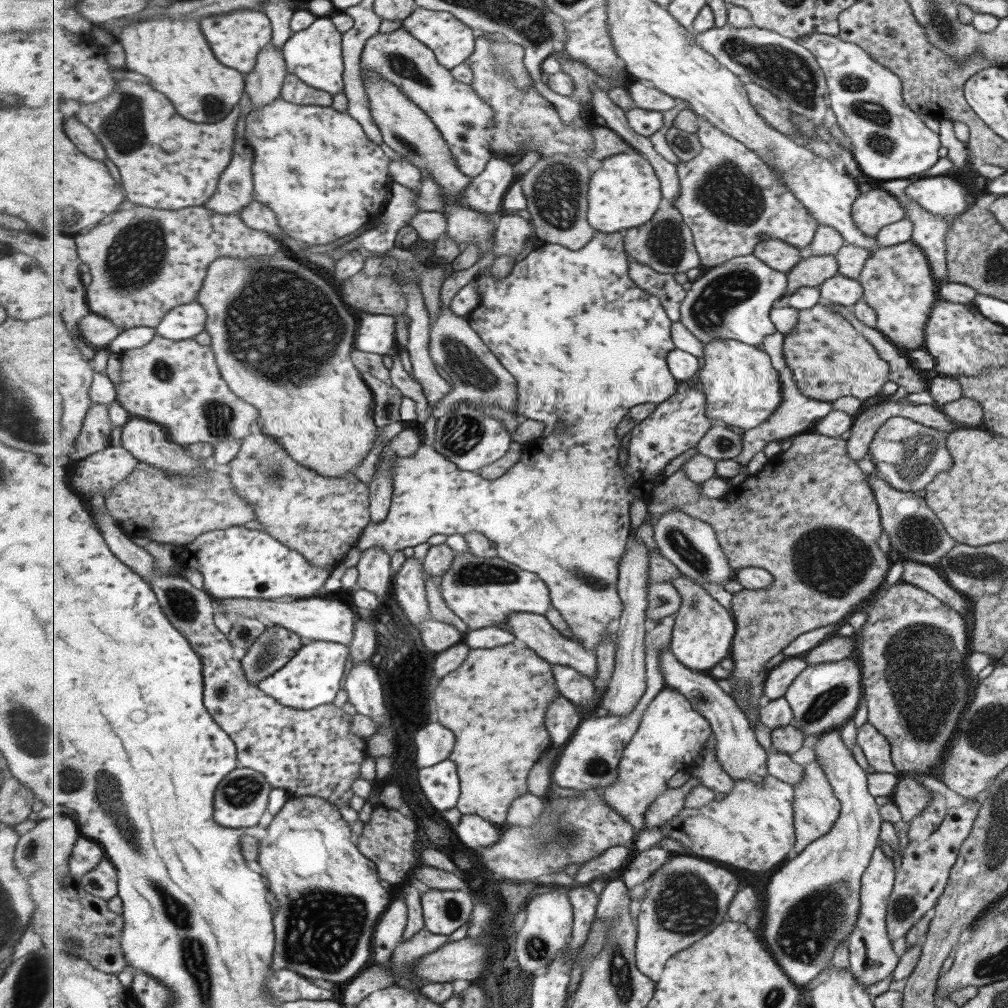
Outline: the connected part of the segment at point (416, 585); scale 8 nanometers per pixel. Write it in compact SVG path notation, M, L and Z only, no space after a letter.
M412 557L405 560L401 567L393 579L393 590L406 619L419 629L421 624L433 620L425 588L429 574L424 569L423 560Z

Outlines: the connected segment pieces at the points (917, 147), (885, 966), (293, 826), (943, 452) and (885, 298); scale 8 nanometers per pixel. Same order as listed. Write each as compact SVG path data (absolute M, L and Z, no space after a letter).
M814 34L803 36L797 42L811 51L815 63L825 76L825 99L829 114L834 114L836 124L849 140L852 157L860 172L881 181L895 180L925 172L937 162L937 149L940 148L938 134L928 130L923 124L923 119L902 102L901 84L892 72L876 64L859 46L851 42L842 42L837 36Z
M875 847L873 858L866 867L865 874L861 876L859 896L861 897L861 910L858 911L853 930L845 944L849 952L849 971L854 974L859 985L867 991L867 987L889 978L897 965L898 956L893 952L890 938L886 935L885 909L888 894L892 891L896 864L888 860L880 847Z
M295 796L289 799L289 802L282 808L278 816L273 817L267 826L267 835L260 840L260 859L258 860L259 870L263 870L268 883L271 884L271 890L277 898L277 909L274 923L276 930L275 957L271 965L270 976L273 976L277 970L293 970L299 974L310 977L311 979L325 979L334 983L343 983L357 976L363 968L369 966L371 957L371 947L374 943L374 932L378 926L377 920L382 918L388 909L387 906L392 903L391 892L381 886L381 876L379 874L375 861L365 856L358 845L351 842L351 828L348 820L342 815L340 807L329 800L320 796Z
M893 417L887 419L875 431L867 454L872 458L872 463L874 464L878 477L883 479L888 486L900 492L917 494L919 490L924 490L927 484L930 484L935 479L938 472L947 471L951 468L952 458L948 454L945 442L947 435L948 433L939 429L923 426L907 418Z
M910 240L889 247L877 246L857 280L863 288L861 299L876 314L875 329L895 345L923 348L924 326L937 295L924 252Z

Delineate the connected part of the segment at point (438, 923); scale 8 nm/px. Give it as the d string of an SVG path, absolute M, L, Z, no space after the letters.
M430 889L422 894L426 928L435 934L450 936L474 913L473 896L467 889Z

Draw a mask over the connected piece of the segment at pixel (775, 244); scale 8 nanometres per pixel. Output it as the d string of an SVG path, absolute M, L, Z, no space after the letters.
M779 239L761 241L754 250L754 255L766 261L771 268L789 274L801 258L799 248Z

